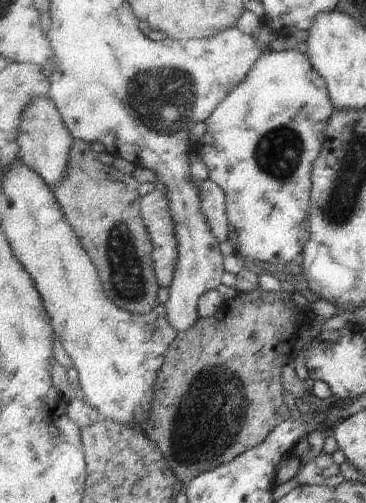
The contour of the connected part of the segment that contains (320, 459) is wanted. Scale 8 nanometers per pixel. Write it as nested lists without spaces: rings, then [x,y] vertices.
[[[321,452],[311,461],[307,460],[303,465],[299,465],[297,474],[294,476],[296,485],[299,486],[331,486],[337,487],[344,482],[346,477],[342,469],[333,461],[331,454]]]

